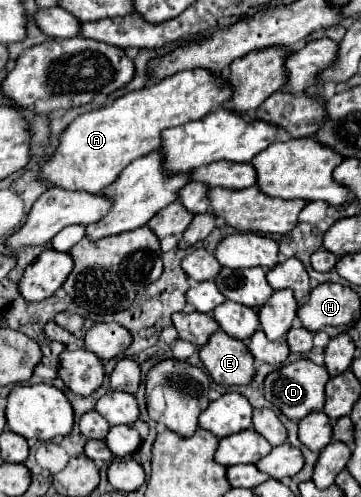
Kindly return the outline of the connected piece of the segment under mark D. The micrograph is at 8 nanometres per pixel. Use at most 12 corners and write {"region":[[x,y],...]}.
{"region":[[309,358],[269,372],[263,394],[299,422],[323,410],[325,366]]}

